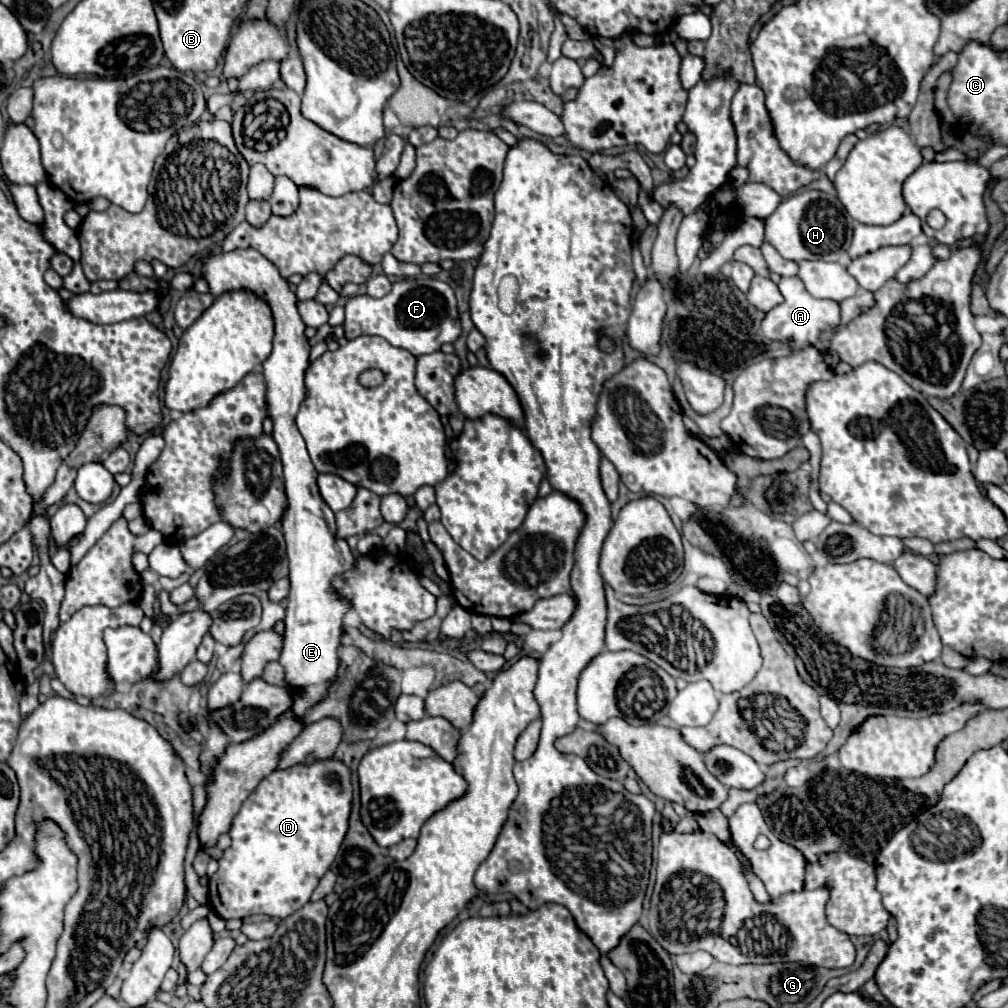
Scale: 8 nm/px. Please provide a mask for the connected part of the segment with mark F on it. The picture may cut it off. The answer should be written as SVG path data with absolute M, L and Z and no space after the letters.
M407 278L393 284L391 292L383 298L371 298L371 296L353 296L345 304L345 338L353 340L361 334L375 334L385 338L391 346L409 350L413 356L431 354L441 348L445 342L455 342L461 334L461 320L457 312L457 300L453 294L453 288L447 282L435 280L435 278Z

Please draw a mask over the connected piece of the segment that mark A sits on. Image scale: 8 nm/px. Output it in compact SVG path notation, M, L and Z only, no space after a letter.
M797 276L781 278L781 282L777 286L783 294L783 304L777 304L775 308L771 308L771 312L767 312L765 318L761 320L761 334L765 338L785 342L785 344L789 340L789 346L793 350L803 350L803 348L815 344L825 330L833 330L835 326L839 326L839 322L841 322L839 304L835 304L833 300L813 298L803 288L803 282Z

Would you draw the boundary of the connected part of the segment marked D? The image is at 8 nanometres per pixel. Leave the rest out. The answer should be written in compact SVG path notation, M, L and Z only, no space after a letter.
M323 760L315 764L297 764L287 770L275 770L267 776L245 800L239 814L233 818L229 836L231 846L219 858L219 870L209 878L209 906L223 918L245 918L249 914L267 914L287 918L309 902L311 892L321 876L333 864L339 846L349 828L351 812L351 772L339 760Z

